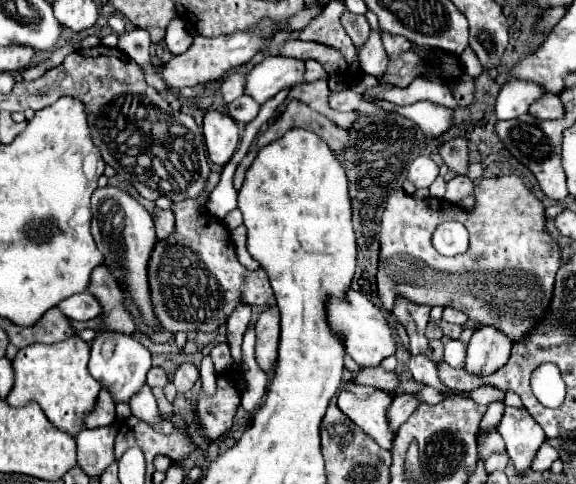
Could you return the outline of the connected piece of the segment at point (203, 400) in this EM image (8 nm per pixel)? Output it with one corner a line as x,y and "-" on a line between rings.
218,376
218,392
214,396
200,394
198,420
202,424
202,434
208,442
222,438
230,428
234,414
240,406
240,392
234,384
234,376

